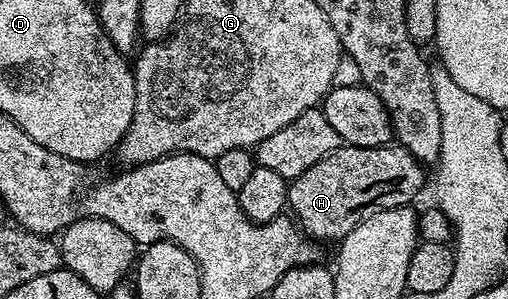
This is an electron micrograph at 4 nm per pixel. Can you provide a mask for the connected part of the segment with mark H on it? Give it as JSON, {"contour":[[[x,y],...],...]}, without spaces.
{"contour":[[[341,144],[329,156],[317,160],[313,168],[290,179],[287,204],[304,234],[315,240],[341,240],[371,211],[406,207],[406,202],[417,197],[423,186],[423,170],[420,162],[398,144],[377,148]]]}

